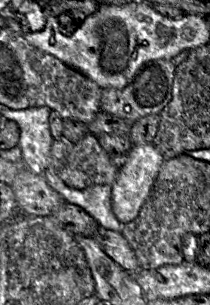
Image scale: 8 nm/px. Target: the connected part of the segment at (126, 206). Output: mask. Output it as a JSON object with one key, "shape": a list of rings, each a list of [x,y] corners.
{"shape":[[[153,144],[132,146],[126,163],[119,168],[116,179],[111,185],[112,210],[121,223],[131,222],[138,216],[164,161],[165,158]]]}

